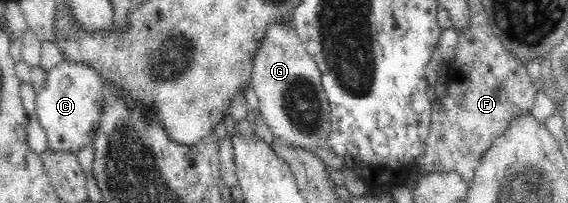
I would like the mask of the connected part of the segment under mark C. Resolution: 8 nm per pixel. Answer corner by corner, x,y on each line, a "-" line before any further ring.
64,60
47,73
45,86
36,94
34,114
46,132
46,146
51,152
77,153
92,142
104,107
103,90
103,81
87,65
73,65

